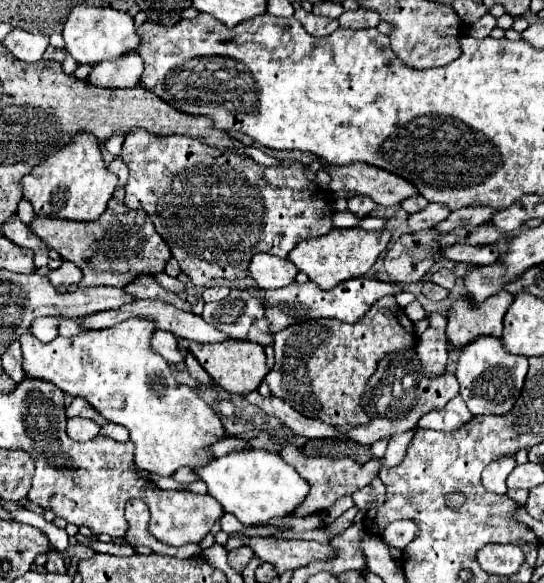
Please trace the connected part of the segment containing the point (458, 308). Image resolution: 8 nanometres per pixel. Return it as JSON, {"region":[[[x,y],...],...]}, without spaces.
{"region":[[[506,290],[496,292],[482,304],[476,304],[470,296],[458,298],[448,310],[448,342],[460,348],[464,346],[464,342],[472,342],[472,338],[478,338],[480,334],[500,336],[502,318],[512,302],[514,296]]]}

